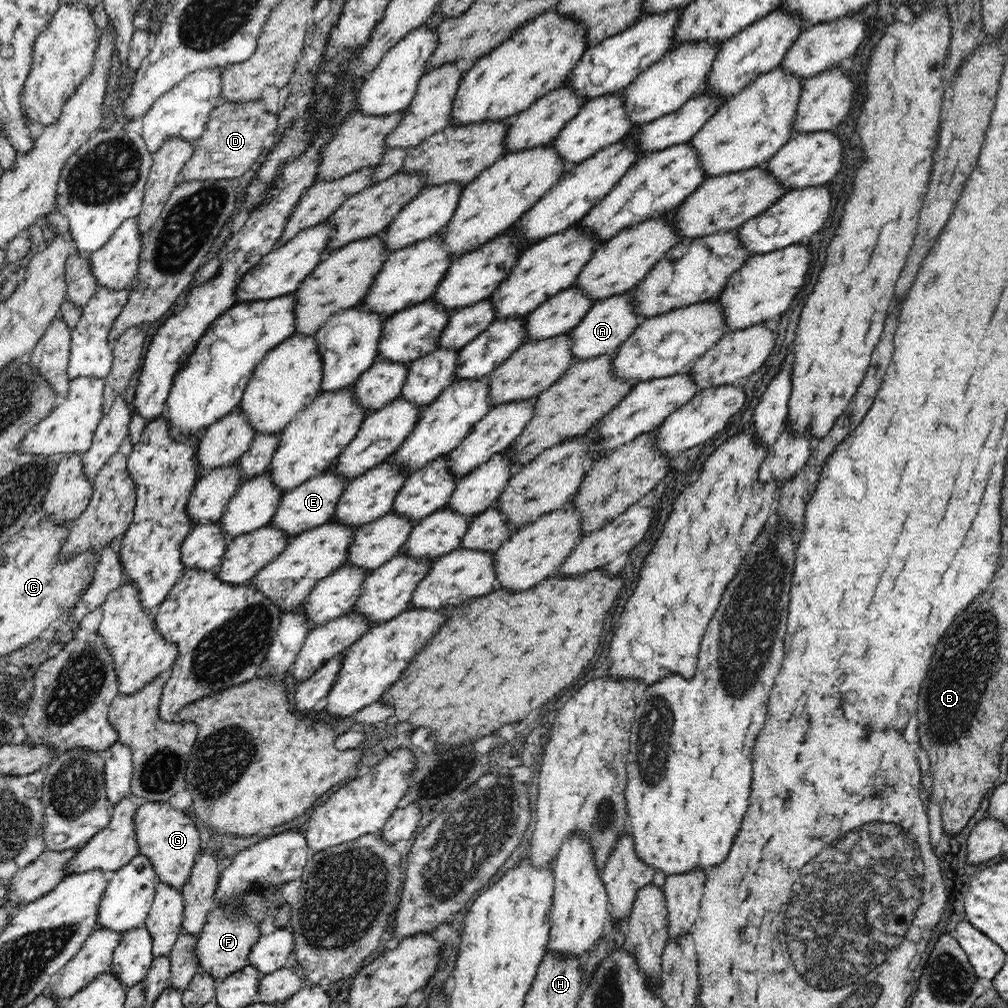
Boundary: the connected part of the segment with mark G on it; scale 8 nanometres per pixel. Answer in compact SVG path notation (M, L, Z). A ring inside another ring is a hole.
M149 800L136 810L134 823L141 847L140 854L150 858L160 881L178 889L182 887L191 878L196 856L202 852L202 840L196 822L188 813L179 810L169 801Z

